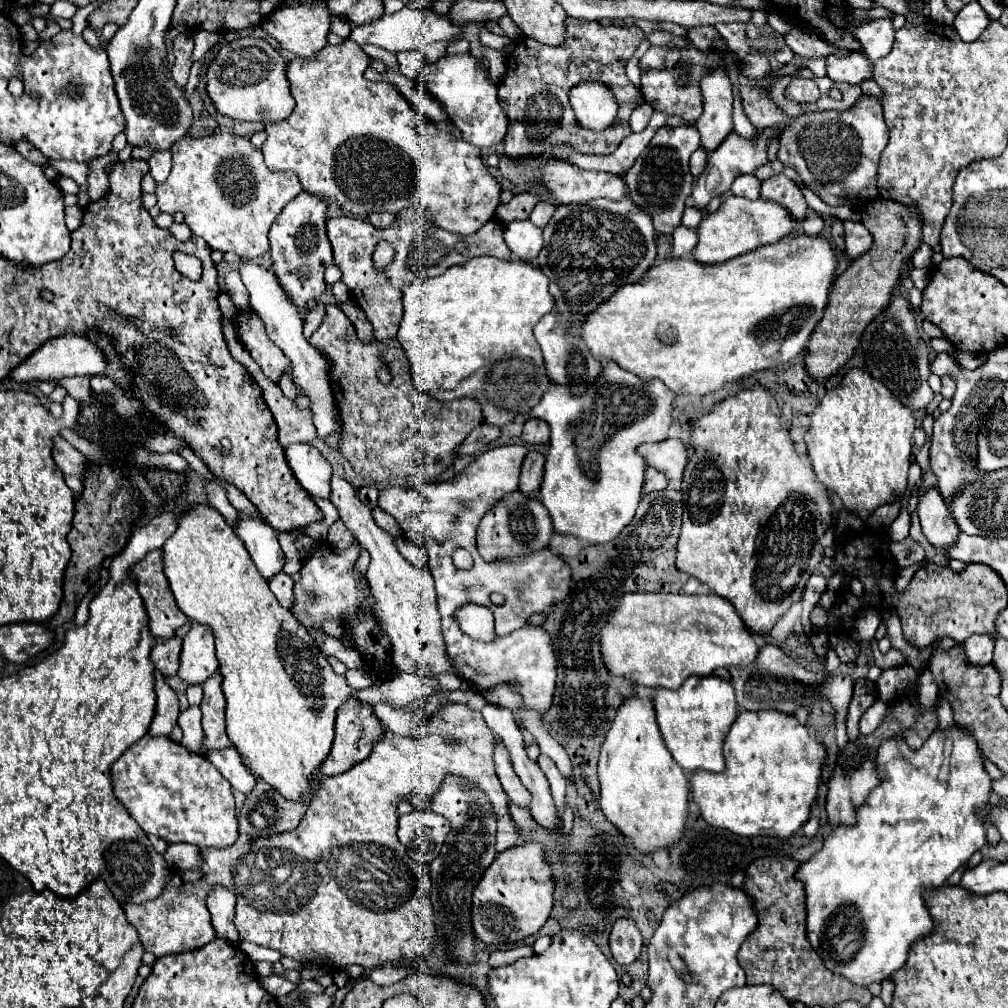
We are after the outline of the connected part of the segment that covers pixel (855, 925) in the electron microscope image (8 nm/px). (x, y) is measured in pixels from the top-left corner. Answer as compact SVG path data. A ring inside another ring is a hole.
M952 726L946 732L936 730L924 742L924 746L920 750L910 750L906 746L904 738L886 740L878 750L878 766L876 766L876 770L878 770L878 774L882 778L882 784L876 786L868 794L864 804L856 810L856 824L854 826L836 826L834 832L830 834L830 838L824 840L822 850L818 850L806 864L800 866L802 874L800 874L800 870L796 870L796 874L794 874L796 880L800 880L804 884L804 890L806 890L806 934L808 934L812 950L820 956L820 960L824 962L824 966L828 970L848 978L856 986L868 986L872 982L886 980L892 972L896 972L898 968L904 966L912 942L916 942L922 936L928 936L932 932L934 922L932 922L932 918L930 918L930 914L926 910L926 904L924 904L924 898L922 898L922 888L924 890L934 890L934 888L942 886L952 876L952 872L956 872L960 868L962 862L970 860L970 856L974 852L978 852L986 844L984 820L976 814L976 808L988 804L990 782L992 782L992 778L984 772L982 758L980 758L980 748L976 746L976 740L968 732L958 728L958 726Z

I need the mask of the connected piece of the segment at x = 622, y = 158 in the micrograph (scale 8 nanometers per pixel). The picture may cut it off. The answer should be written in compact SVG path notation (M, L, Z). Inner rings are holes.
M654 112L650 122L648 122L648 130L642 130L638 134L630 134L628 138L624 138L624 142L610 156L580 154L580 152L574 152L572 148L566 148L566 146L550 146L550 154L566 158L566 160L570 160L572 164L576 164L578 168L584 168L584 170L600 170L600 172L612 172L616 176L624 176L626 170L630 170L634 160L648 146L648 142L652 140L654 132L660 126L664 126L666 118L668 118L666 114Z

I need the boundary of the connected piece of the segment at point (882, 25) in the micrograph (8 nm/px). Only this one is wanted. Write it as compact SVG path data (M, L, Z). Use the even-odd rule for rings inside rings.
M872 20L858 26L858 40L862 42L864 54L874 62L876 58L884 58L894 42L894 28L892 20Z

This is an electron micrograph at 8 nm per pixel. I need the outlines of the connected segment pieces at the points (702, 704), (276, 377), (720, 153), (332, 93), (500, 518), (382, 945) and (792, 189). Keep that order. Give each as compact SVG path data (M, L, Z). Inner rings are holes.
M710 674L710 676L692 676L678 690L654 688L652 704L656 710L656 720L666 748L688 774L694 770L708 770L708 772L724 770L722 744L738 714L734 688L728 680Z
M250 308L240 310L234 318L238 326L238 338L242 346L250 352L254 362L262 368L266 378L272 382L280 382L284 372L292 374L292 362L284 356L284 352L268 338L264 322Z
M764 130L756 142L756 140L740 138L736 132L732 132L726 138L726 142L722 142L712 154L708 154L706 168L718 168L722 174L732 172L734 176L752 174L758 166L768 162L766 142L776 134L778 130Z
M344 40L338 46L328 44L316 54L316 62L300 62L300 58L288 60L286 78L296 106L286 120L266 124L268 140L262 146L266 166L270 170L294 172L306 192L324 194L324 198L338 202L344 212L356 216L378 210L398 214L402 208L418 206L428 220L448 232L460 236L478 232L494 218L500 204L500 184L482 164L480 148L464 140L454 140L448 132L438 130L388 82L366 80L364 70L368 64L368 56L354 40Z
M520 490L508 494L508 498L500 500L480 522L478 526L478 552L486 562L500 560L516 560L528 554L534 554L548 546L548 540L554 532L552 520L548 518L548 510L544 510L542 502L536 498L526 498Z
M458 702L436 710L430 718L426 734L420 738L410 740L388 732L380 738L380 742L376 742L374 752L364 762L352 766L348 772L320 778L320 790L316 792L316 798L312 798L298 828L272 838L240 836L224 850L202 850L204 866L200 870L172 872L168 890L164 890L160 898L124 908L128 922L136 928L144 950L152 952L156 958L196 950L216 938L206 908L206 894L214 884L222 884L236 890L238 902L234 926L240 938L264 948L274 948L282 956L326 968L346 968L350 964L358 964L366 970L384 964L398 964L406 958L428 956L436 940L434 908L430 902L432 884L420 884L420 878L428 870L408 856L396 836L398 802L414 794L426 794L432 798L432 794L442 788L444 778L448 774L456 774L462 778L464 788L480 788L488 794L498 820L496 852L516 846L518 830L508 812L508 796L494 772L492 736L494 734L486 726L482 714Z
M778 174L776 178L764 180L760 196L764 200L770 200L770 202L784 206L794 220L804 220L804 214L808 210L806 200L804 200L800 188L792 180L788 180L784 174Z

